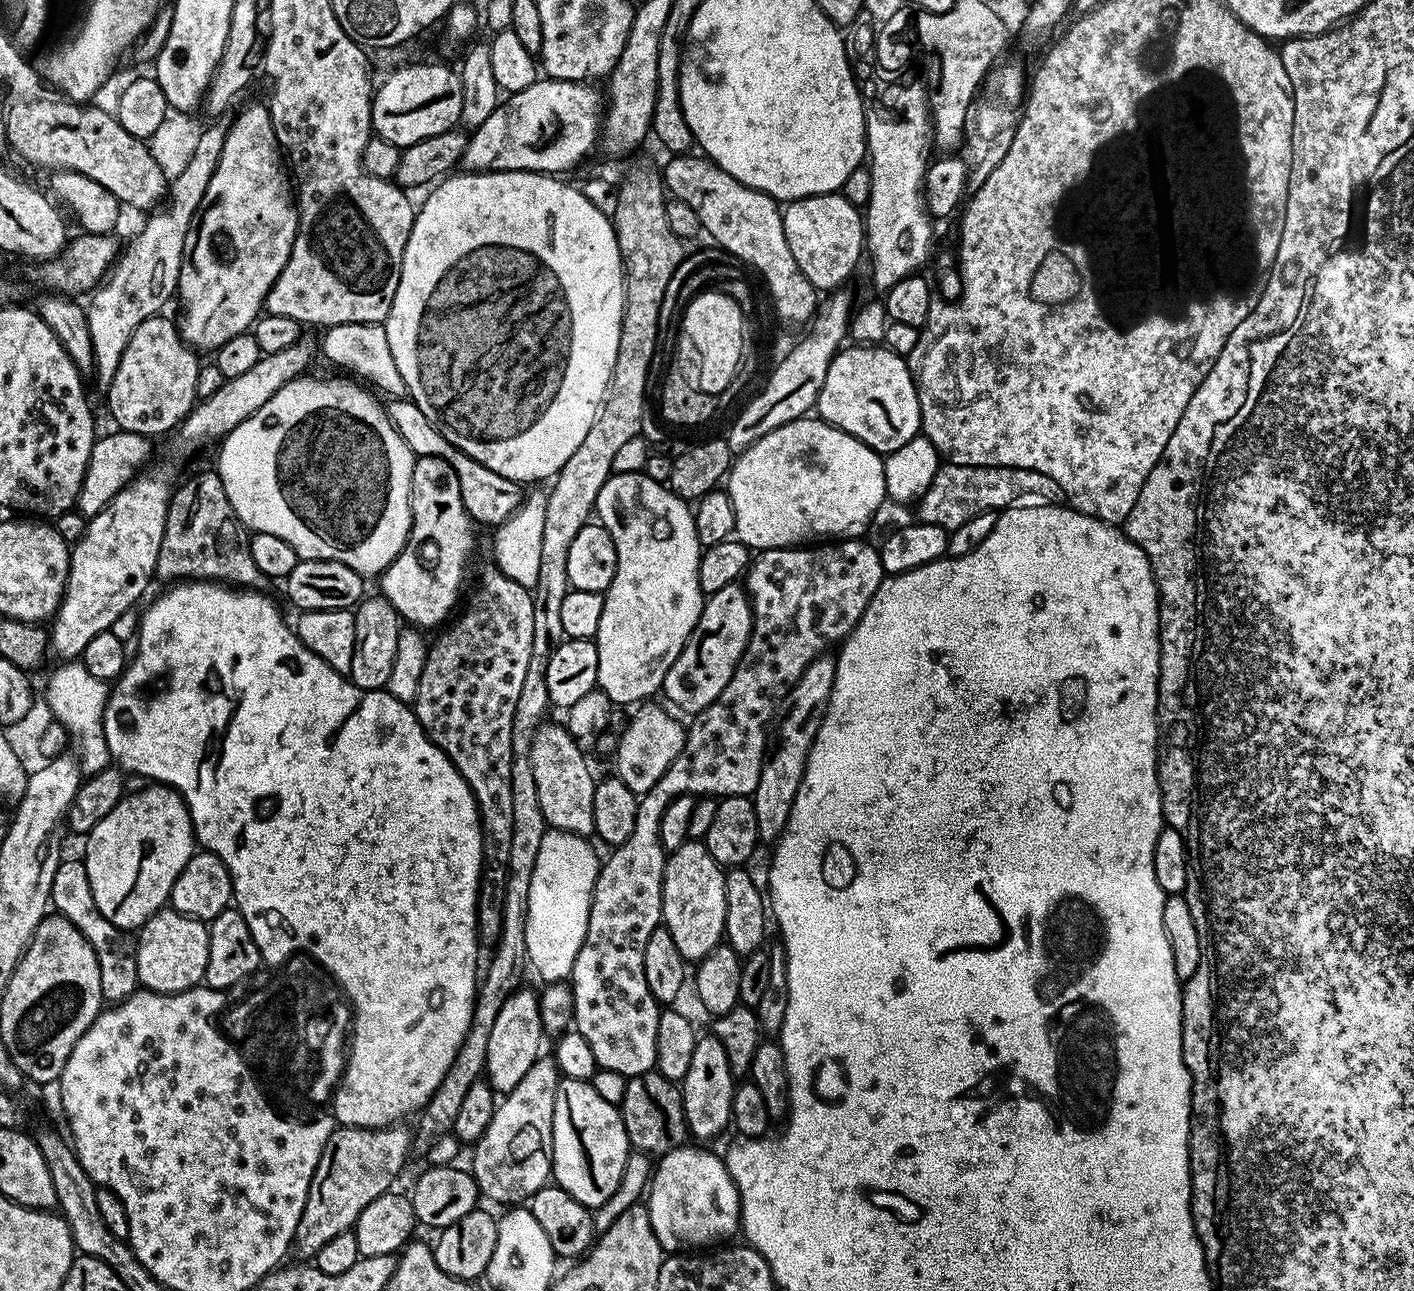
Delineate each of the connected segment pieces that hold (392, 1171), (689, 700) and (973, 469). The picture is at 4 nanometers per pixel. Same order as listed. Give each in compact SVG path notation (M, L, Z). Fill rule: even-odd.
M347 1126L333 1127L332 1132L328 1135L328 1141L326 1146L322 1150L320 1155L320 1161L318 1166L314 1170L314 1178L310 1182L310 1190L306 1194L306 1206L302 1210L302 1218L298 1222L298 1230L296 1231L296 1239L294 1241L294 1252L297 1252L300 1256L308 1256L308 1258L315 1257L318 1250L322 1250L322 1246L326 1246L326 1242L330 1242L330 1238L338 1238L338 1234L349 1231L355 1225L358 1214L362 1214L362 1210L366 1206L370 1206L370 1202L374 1202L374 1198L378 1198L382 1193L389 1191L393 1187L392 1184L396 1180L396 1175L404 1168L404 1163L408 1160L408 1148L413 1147L414 1136L411 1131L408 1132L404 1126L389 1126L386 1128L349 1128Z
M739 583L725 586L707 597L701 617L689 634L685 648L670 666L662 687L662 696L673 709L695 714L708 708L726 690L726 682L734 674L752 633L752 602Z
M944 462L934 474L928 489L919 498L918 520L922 524L933 524L951 530L962 526L962 522L970 522L970 518L978 514L999 513L1025 498L1035 498L1040 502L1060 502L1065 499L1065 495L1062 486L1058 486L1054 478L1046 478L1046 474L1038 474L1038 470L987 468Z

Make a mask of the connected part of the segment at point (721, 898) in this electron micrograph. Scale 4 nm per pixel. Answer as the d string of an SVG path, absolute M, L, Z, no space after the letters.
M685 840L678 850L667 853L662 886L662 924L668 929L678 954L686 962L699 962L724 940L726 922L725 869L699 840Z

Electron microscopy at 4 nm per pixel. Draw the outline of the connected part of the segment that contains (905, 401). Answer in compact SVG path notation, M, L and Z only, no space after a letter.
M849 346L841 347L836 357L830 362L830 370L826 370L826 382L822 382L822 390L816 399L815 411L819 419L825 420L827 424L832 424L836 428L841 428L843 432L849 432L854 438L858 438L866 446L870 446L876 452L887 454L906 446L921 431L920 426L920 400L916 397L916 384L912 380L912 371L908 369L907 359L898 354L894 354L886 346Z

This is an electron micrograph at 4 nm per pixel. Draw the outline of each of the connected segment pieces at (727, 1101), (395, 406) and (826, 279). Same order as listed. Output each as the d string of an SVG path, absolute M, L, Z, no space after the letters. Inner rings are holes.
M711 1034L701 1035L694 1046L694 1054L690 1058L690 1070L686 1070L682 1081L682 1091L684 1093L684 1113L688 1123L688 1131L693 1137L697 1136L697 1141L708 1142L712 1140L725 1127L726 1129L732 1122L732 1095L736 1089L734 1077L730 1070L730 1062L726 1062L726 1049L722 1042Z
M392 398L387 401L386 411L388 421L395 426L396 433L406 442L406 446L412 451L413 457L437 456L446 462L458 474L458 490L462 490L462 502L469 516L477 525L492 524L499 526L505 524L516 511L520 509L522 499L521 485L510 478L502 478L502 474L494 474L482 462L470 458L462 450L458 450L438 429L418 410L418 406L411 398Z
M829 194L826 196L808 196L805 200L793 200L793 201L791 201L791 203L789 203L787 205L787 207L785 207L783 209L782 215L784 218L784 229L786 230L786 242L790 242L790 254L794 254L794 262L798 262L798 266L802 270L802 274L806 274L806 278L810 278L810 282L818 290L835 290L835 289L841 287L841 285L843 285L845 283L844 279L846 279L847 276L850 275L851 272L855 270L856 263L859 262L860 256L861 256L861 260L862 260L862 253L865 251L865 248L866 248L866 224L865 224L865 221L862 219L861 209L855 208L855 206L853 206L853 204L851 204L851 202L849 202L847 200L847 198L845 198L844 195L842 195L842 194Z

